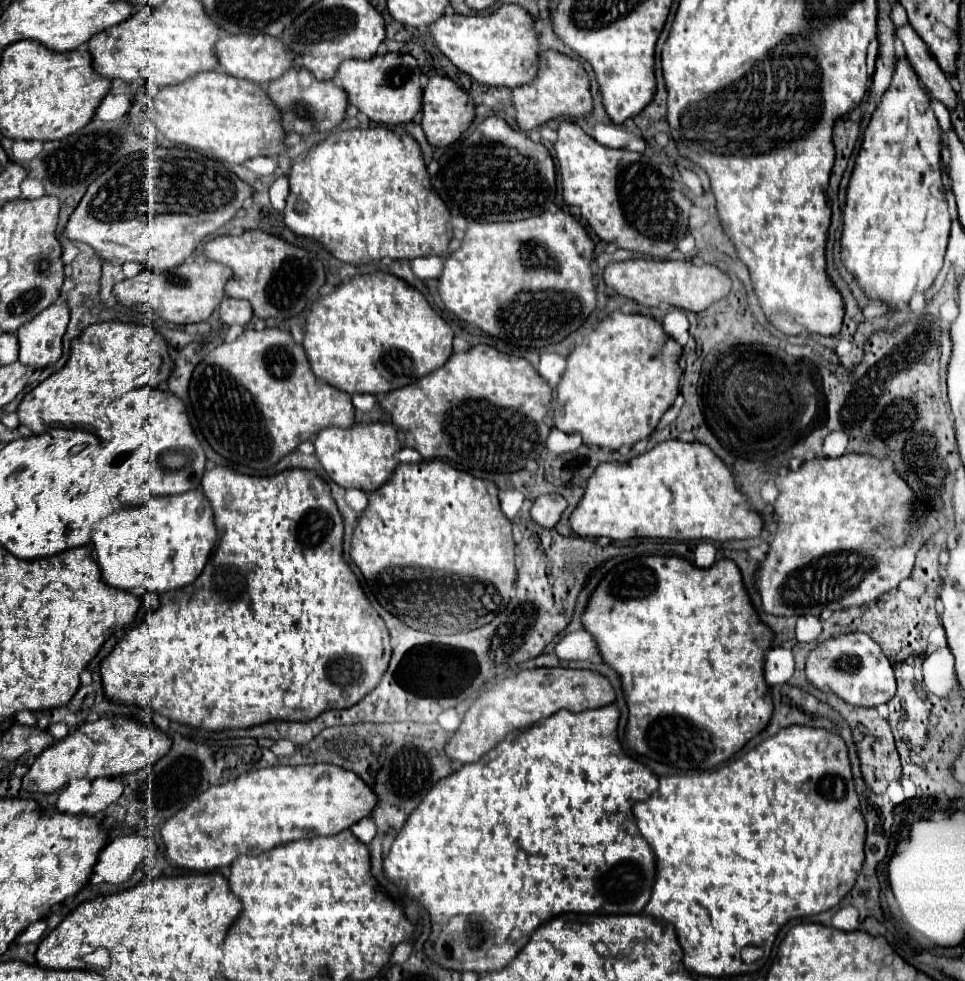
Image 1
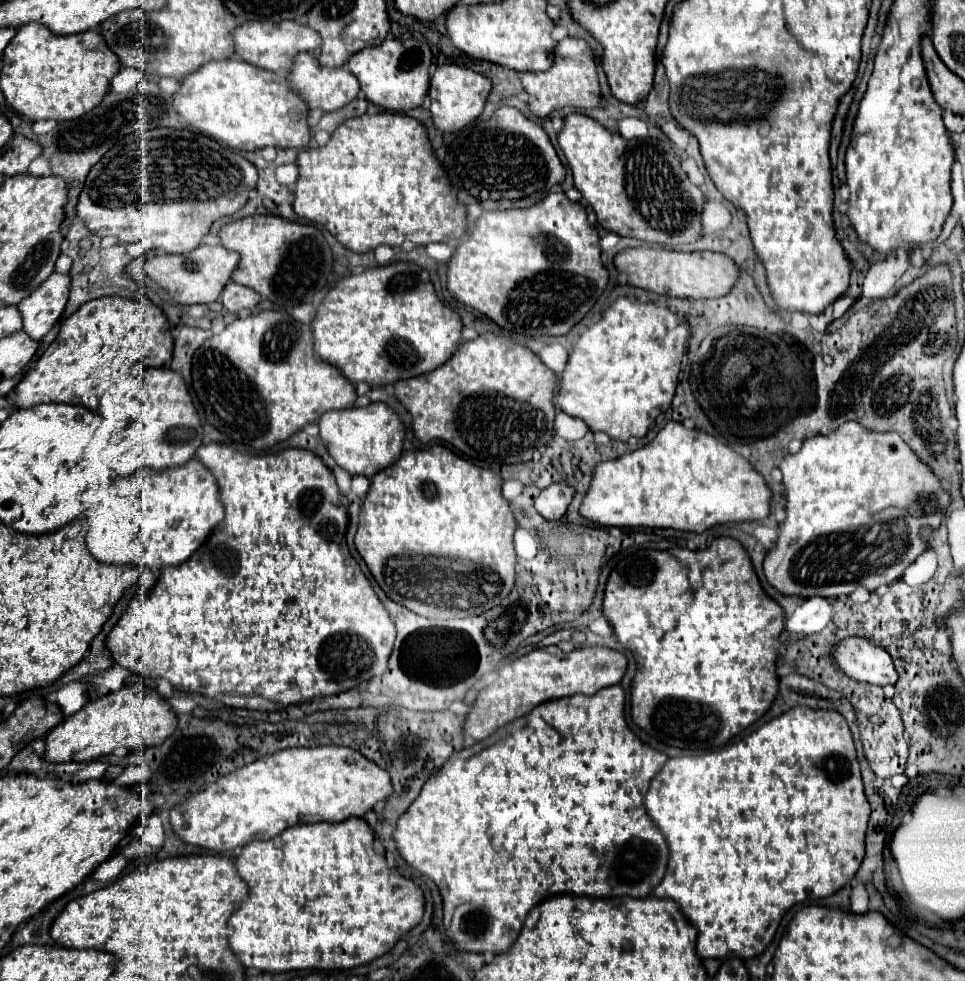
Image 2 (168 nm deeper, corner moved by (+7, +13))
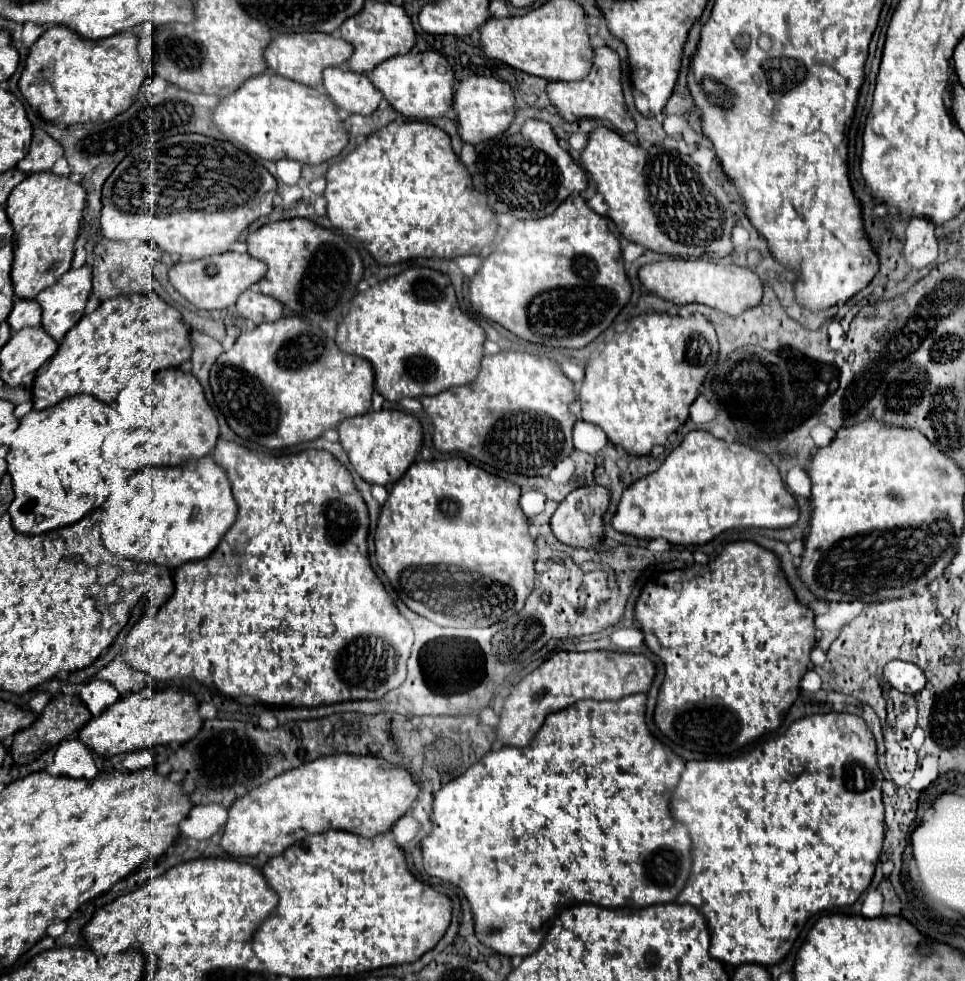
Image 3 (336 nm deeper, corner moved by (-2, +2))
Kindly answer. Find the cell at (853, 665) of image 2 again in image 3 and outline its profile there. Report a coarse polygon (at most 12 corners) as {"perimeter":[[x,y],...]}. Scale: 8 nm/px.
{"perimeter":[[891,660],[883,678],[899,692],[917,694],[925,674],[911,662]]}

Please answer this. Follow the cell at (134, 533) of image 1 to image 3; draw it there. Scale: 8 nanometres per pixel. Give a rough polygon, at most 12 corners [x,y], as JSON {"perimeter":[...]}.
{"perimeter":[[211,456],[133,472],[107,498],[111,554],[169,570],[237,518]]}

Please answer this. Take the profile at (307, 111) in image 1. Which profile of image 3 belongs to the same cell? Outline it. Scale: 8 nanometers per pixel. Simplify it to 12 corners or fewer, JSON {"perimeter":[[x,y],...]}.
{"perimeter":[[323,70],[333,104],[367,116],[383,98],[367,74]]}

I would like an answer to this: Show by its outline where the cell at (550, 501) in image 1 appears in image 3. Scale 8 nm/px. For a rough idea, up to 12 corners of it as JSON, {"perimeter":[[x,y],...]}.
{"perimeter":[[583,486],[551,516],[555,538],[569,546],[601,544],[609,506],[603,486]]}

